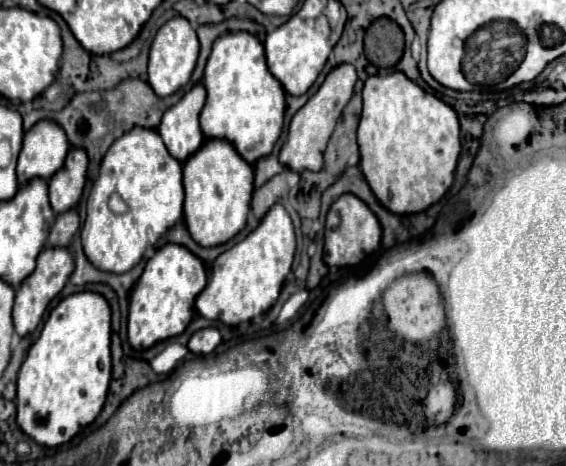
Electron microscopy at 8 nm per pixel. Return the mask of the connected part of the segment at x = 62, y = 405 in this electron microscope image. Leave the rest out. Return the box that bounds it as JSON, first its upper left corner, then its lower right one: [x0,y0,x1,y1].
[18,292,112,446]

